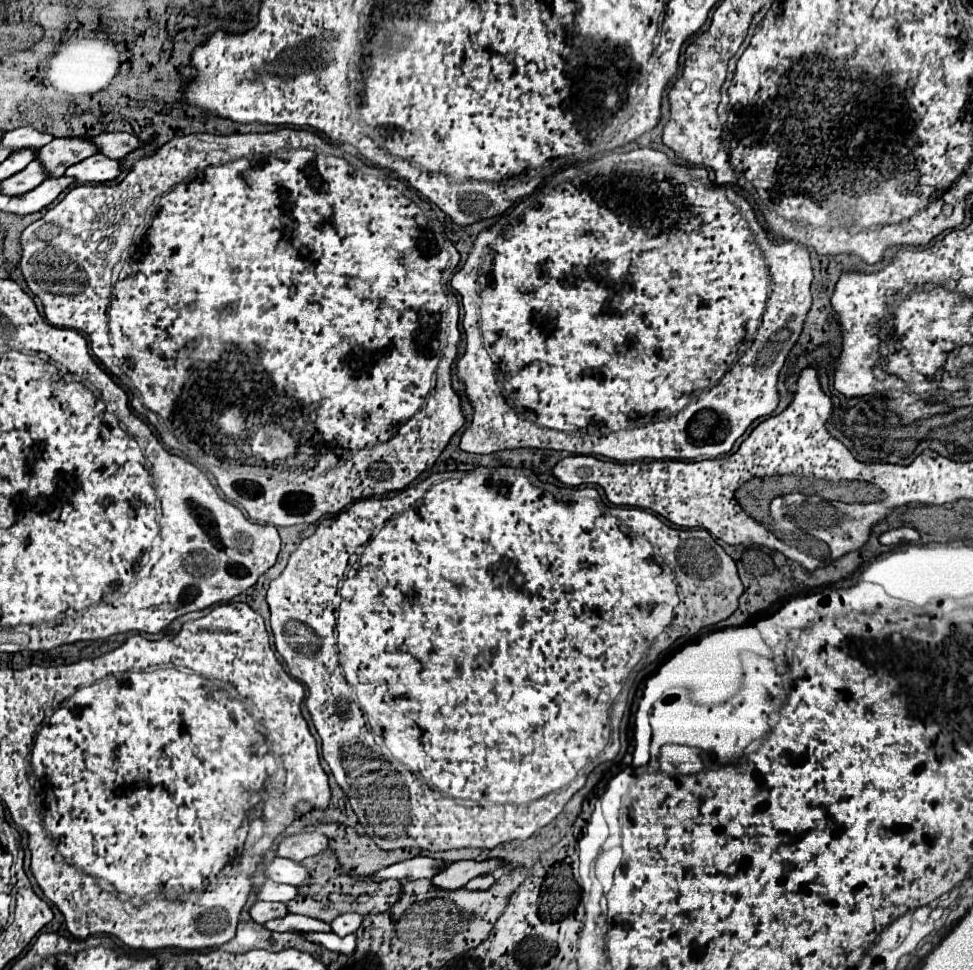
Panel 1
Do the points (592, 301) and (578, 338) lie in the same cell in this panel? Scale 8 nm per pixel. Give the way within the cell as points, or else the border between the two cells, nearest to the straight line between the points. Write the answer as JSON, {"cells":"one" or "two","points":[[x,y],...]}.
{"cells":"one","points":[[581,320]]}

